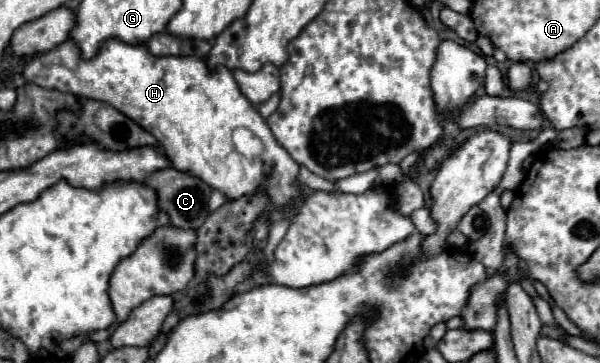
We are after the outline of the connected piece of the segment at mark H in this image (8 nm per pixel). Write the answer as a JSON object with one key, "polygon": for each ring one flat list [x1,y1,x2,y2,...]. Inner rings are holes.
{"polygon":[[114,38,106,40,92,60,82,60,74,42,66,40,50,52,36,54,22,74,28,82,42,88,70,92,114,106,154,134,172,168,200,178,230,202,262,192,276,210,284,210,302,194,298,184,300,166,276,142,264,118,240,92,232,72,222,66,210,72,204,58,154,58,146,46,132,46]]}

